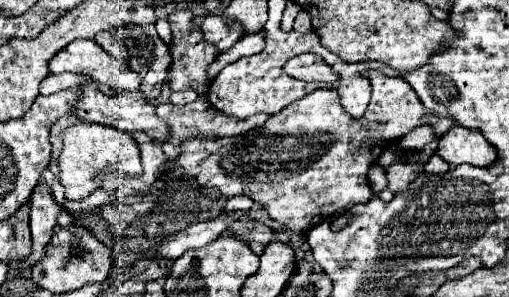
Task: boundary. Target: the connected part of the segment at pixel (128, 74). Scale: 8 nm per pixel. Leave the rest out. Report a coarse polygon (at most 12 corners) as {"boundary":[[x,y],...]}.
{"boundary":[[74,40],[48,62],[52,74],[86,74],[118,94],[140,88],[128,64],[92,40]]}

